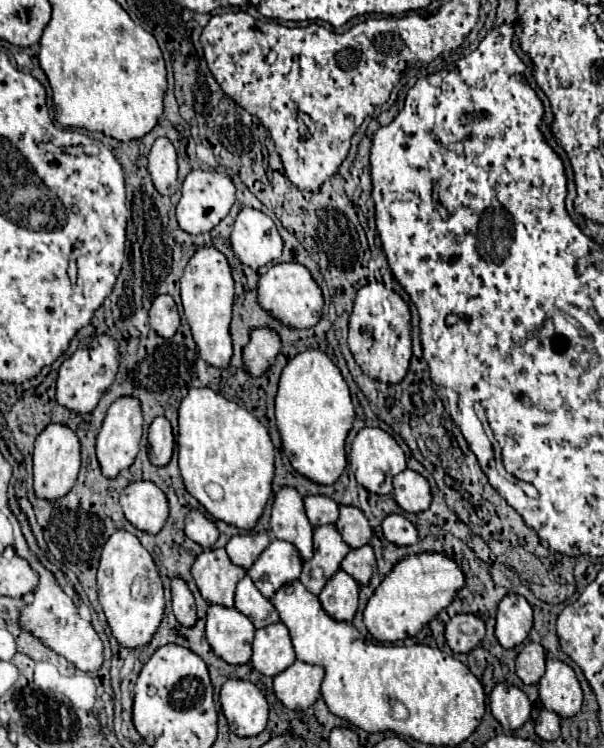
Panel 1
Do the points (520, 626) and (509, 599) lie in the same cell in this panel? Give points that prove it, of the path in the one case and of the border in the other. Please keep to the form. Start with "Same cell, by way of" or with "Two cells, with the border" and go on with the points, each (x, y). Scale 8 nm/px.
Same cell, by way of (509, 611)

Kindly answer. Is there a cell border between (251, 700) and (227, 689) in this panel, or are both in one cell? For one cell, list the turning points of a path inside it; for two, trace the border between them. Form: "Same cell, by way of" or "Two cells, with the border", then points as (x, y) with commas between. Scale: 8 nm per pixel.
Same cell, by way of (239, 692)

